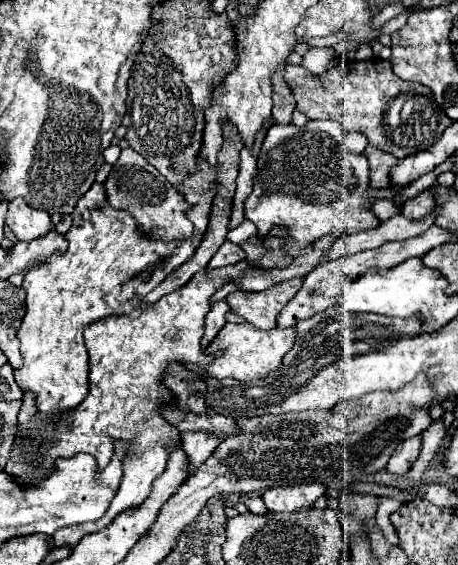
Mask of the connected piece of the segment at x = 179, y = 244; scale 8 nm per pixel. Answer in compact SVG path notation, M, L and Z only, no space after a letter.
M94 183L90 193L78 201L70 213L72 227L66 233L68 249L64 253L54 253L42 265L30 269L22 283L22 289L26 291L26 315L18 339L24 365L16 371L16 383L22 391L32 391L36 395L40 411L74 409L74 405L86 397L88 363L82 329L94 321L128 313L124 311L124 305L120 305L118 293L132 277L148 273L142 285L144 293L148 293L162 277L170 275L194 255L194 249L198 249L198 241L202 241L202 233L206 231L214 195L216 185L210 185L200 201L186 211L186 217L190 217L194 225L192 237L174 241L146 239L128 211L110 207L102 183Z

